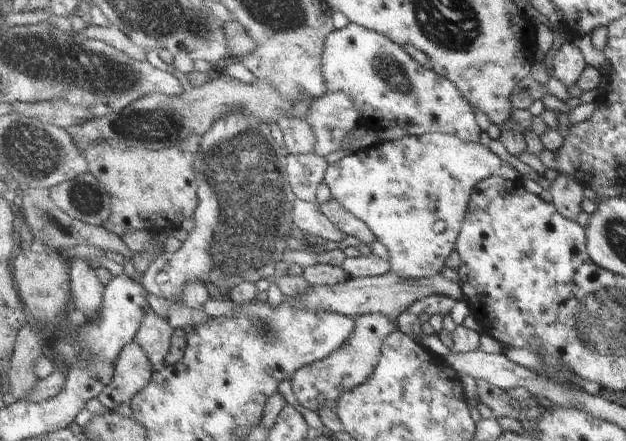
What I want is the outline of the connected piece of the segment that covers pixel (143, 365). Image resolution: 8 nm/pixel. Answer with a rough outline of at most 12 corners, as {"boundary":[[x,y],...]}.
{"boundary":[[137,341],[119,353],[113,381],[98,397],[109,410],[131,404],[154,377]]}

